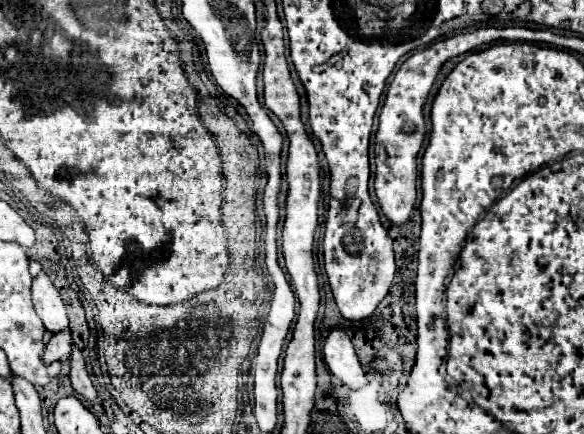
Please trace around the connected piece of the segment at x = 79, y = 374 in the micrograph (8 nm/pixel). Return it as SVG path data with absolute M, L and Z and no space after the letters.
M73 348L71 356L73 356L73 360L71 360L71 376L69 376L69 378L71 378L73 390L75 390L81 398L85 398L91 408L95 408L95 410L101 412L101 410L103 410L103 408L101 408L101 398L99 398L95 386L91 384L91 378L89 378L89 372L87 372L87 368L85 368L85 360L83 360L81 352L79 352L77 348Z

